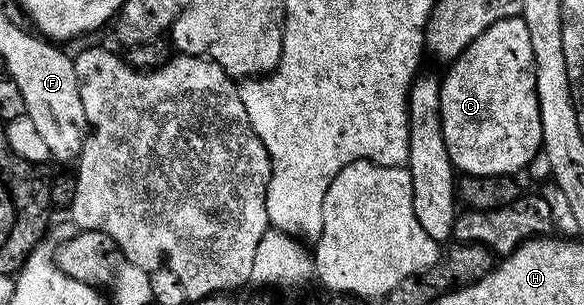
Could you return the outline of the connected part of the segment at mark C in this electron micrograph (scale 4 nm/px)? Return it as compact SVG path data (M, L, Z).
M520 16L503 18L479 38L475 38L468 46L457 56L456 60L448 65L449 73L446 74L445 80L440 81L441 86L441 125L443 126L443 142L447 142L447 154L451 158L454 169L458 173L467 176L513 176L517 171L528 169L529 163L535 158L535 154L542 151L541 146L541 119L539 118L539 98L535 94L535 58L531 54L531 33L527 31L527 22Z

